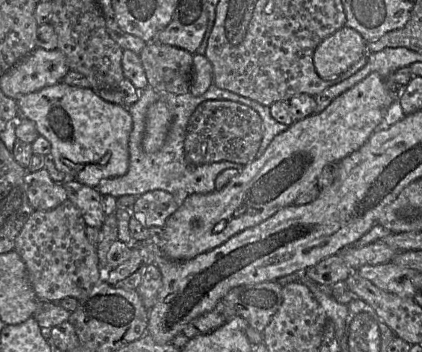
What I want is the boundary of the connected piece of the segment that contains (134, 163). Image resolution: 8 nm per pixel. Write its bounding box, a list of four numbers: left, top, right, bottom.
[97,83,288,207]

